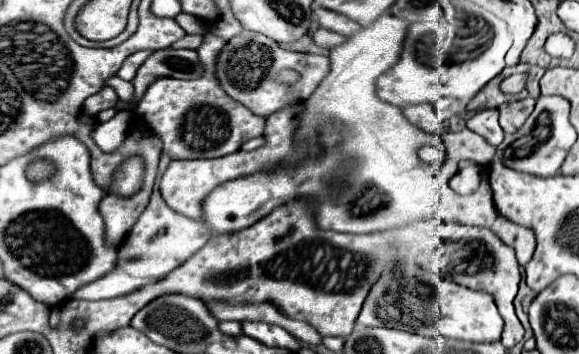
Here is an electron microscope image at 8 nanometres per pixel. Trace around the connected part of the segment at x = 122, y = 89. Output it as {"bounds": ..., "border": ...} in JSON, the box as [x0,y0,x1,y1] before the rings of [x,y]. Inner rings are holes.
{"bounds":[106,77,134,101],"border":[[[110,77],[110,79],[106,81],[106,85],[112,87],[112,89],[118,93],[118,97],[120,97],[122,101],[128,101],[128,99],[134,95],[134,87],[132,87],[132,83],[122,81],[120,77]]]}

